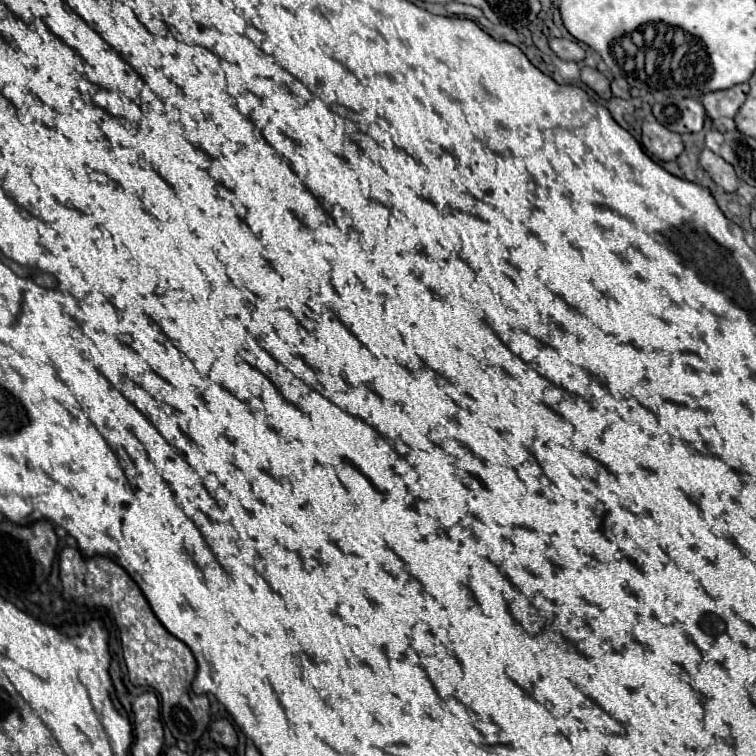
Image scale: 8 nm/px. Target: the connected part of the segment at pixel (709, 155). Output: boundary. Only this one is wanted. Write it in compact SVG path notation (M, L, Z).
M703 150L699 156L701 166L707 170L707 174L711 176L711 180L721 186L725 192L735 192L739 186L739 178L733 170L731 164L727 164L723 158L719 158L717 154L713 154L711 150Z

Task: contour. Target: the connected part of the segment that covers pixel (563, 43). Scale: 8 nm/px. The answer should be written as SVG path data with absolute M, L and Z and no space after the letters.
M553 38L549 42L551 50L561 58L561 60L571 60L571 62L581 62L585 58L585 50L575 42L575 40L565 40L565 38Z

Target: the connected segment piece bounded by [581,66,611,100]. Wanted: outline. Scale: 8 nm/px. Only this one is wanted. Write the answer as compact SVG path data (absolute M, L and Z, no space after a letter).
M589 66L581 68L581 82L587 84L589 88L593 88L593 90L599 94L599 98L603 98L603 100L609 100L609 98L611 98L609 80L607 80L599 70L589 68Z

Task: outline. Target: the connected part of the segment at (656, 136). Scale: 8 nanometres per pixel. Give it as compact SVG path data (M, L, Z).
M645 120L643 122L643 134L641 134L643 148L655 156L661 162L675 160L683 152L681 136L661 126L657 120Z

